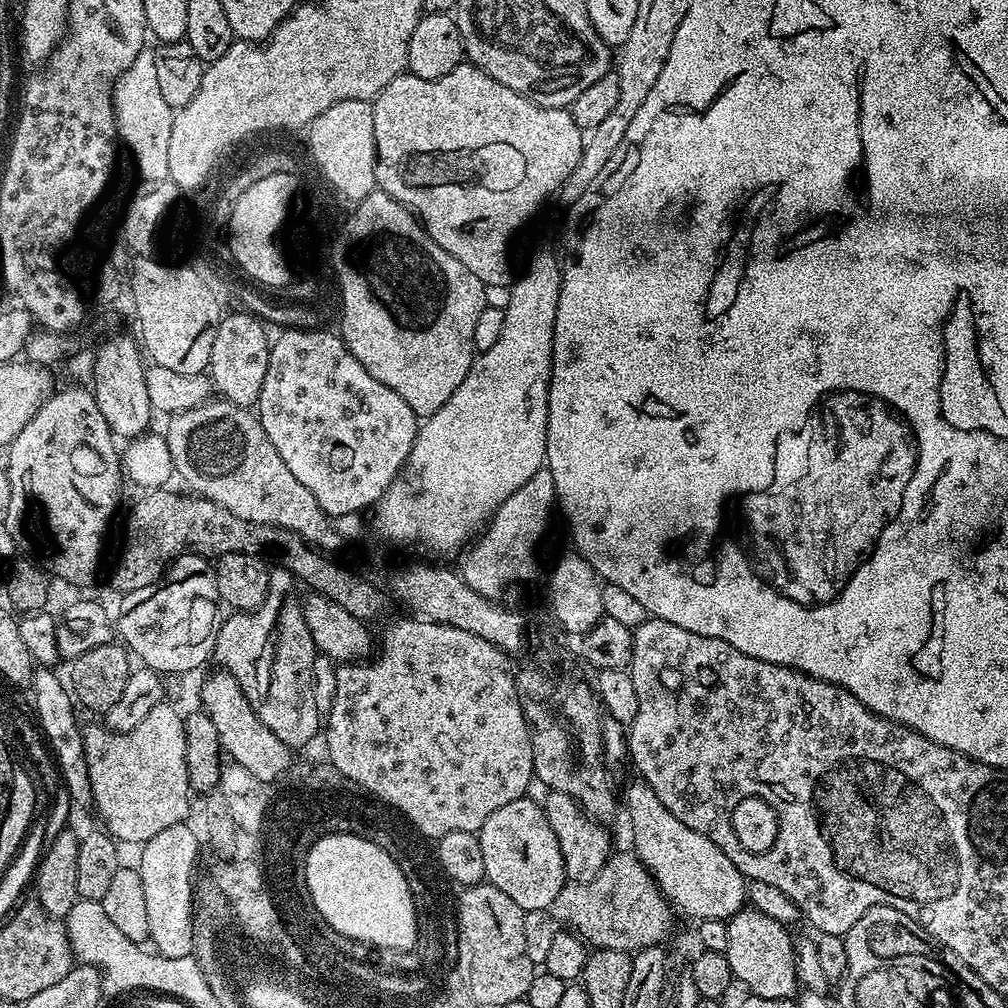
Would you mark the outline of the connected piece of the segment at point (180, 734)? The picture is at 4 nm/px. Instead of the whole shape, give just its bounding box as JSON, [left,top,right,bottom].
[83,702,191,842]

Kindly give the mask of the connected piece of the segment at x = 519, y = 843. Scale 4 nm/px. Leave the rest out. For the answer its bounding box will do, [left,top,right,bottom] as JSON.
[478,798,566,912]

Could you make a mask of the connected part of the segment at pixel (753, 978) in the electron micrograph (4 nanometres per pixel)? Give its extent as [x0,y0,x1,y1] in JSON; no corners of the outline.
[724,910,798,1000]

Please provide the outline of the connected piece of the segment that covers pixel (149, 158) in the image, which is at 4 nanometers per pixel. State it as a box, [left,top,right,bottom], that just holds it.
[115,50,174,181]

